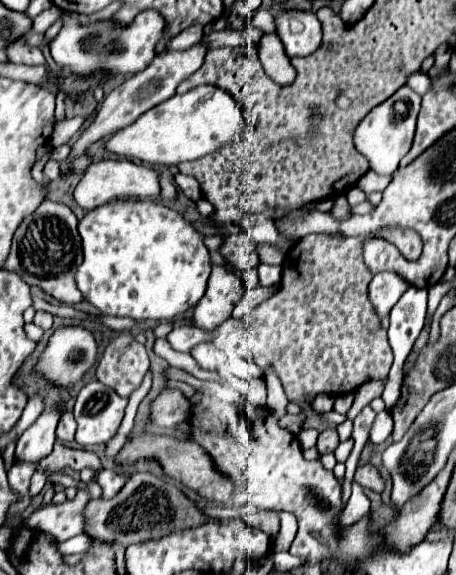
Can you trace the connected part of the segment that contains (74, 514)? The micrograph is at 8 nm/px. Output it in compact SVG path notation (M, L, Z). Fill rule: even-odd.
M80 490L74 500L66 500L64 504L48 504L32 512L24 520L24 524L32 530L50 532L58 542L64 542L84 530L82 510L86 504L88 504L88 494Z

